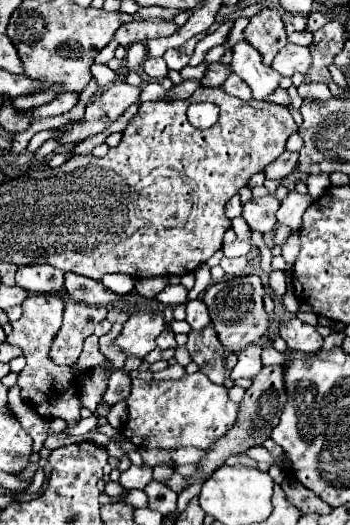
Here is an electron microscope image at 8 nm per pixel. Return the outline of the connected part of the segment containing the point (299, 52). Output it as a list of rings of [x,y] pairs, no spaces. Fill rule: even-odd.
[[[295,44],[283,46],[283,50],[279,50],[279,54],[275,56],[275,60],[271,64],[271,68],[275,72],[279,72],[281,76],[293,76],[295,72],[305,74],[305,70],[309,70],[309,66],[311,66],[309,48],[295,46]]]

